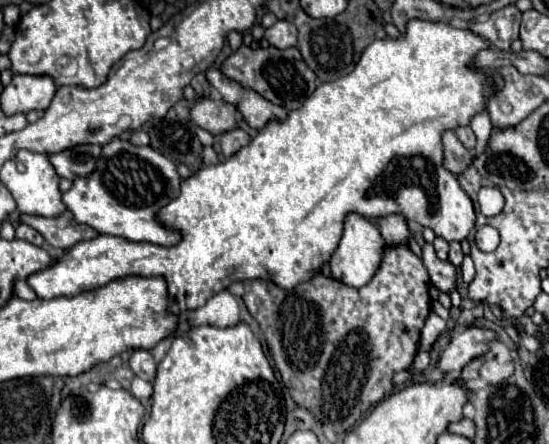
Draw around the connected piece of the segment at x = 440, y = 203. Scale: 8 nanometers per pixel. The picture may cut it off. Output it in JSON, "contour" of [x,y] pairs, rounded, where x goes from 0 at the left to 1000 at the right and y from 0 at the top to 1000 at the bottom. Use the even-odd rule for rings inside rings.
{"contour":[[[752,43],[741,52],[741,74],[727,88],[687,88],[679,92],[658,124],[654,142],[647,146],[647,155],[603,187],[585,187],[574,200],[574,214],[566,214],[566,223],[559,223],[559,232],[552,232],[552,241],[545,250],[530,250],[523,259],[519,277],[505,277],[494,273],[483,291],[475,291],[475,300],[450,327],[443,331],[443,340],[428,345],[421,358],[413,358],[410,367],[395,367],[395,372],[373,372],[366,376],[362,390],[348,394],[344,403],[333,408],[330,421],[330,439],[311,453],[304,466],[297,466],[286,484],[286,493],[333,525],[333,538],[326,552],[319,556],[290,556],[290,552],[275,552],[275,547],[242,547],[242,543],[224,543],[217,534],[199,534],[199,529],[180,529],[177,538],[166,543],[151,543],[140,547],[133,561],[126,561],[126,570],[118,570],[115,579],[107,579],[107,588],[100,588],[100,597],[93,597],[82,610],[60,615],[49,637],[53,646],[67,660],[67,669],[75,673],[97,673],[107,664],[140,664],[155,651],[173,651],[184,646],[206,628],[228,624],[228,619],[260,619],[260,624],[282,624],[282,619],[297,619],[304,628],[308,642],[308,664],[311,664],[311,700],[319,705],[333,705],[341,700],[341,669],[344,669],[344,696],[359,696],[366,687],[373,687],[373,678],[388,664],[399,660],[406,651],[417,646],[417,637],[424,633],[446,633],[446,628],[486,628],[494,624],[508,646],[530,651],[541,637],[548,637],[552,628],[563,628],[574,610],[585,606],[585,597],[592,588],[599,588],[603,570],[610,565],[621,525],[625,525],[625,493],[636,475],[650,475],[661,489],[698,489],[709,480],[730,480],[738,484],[741,498],[760,498],[770,511],[785,511],[792,520],[796,534],[807,534],[811,543],[843,543],[854,520],[865,511],[865,475],[862,475],[862,457],[851,444],[851,435],[840,426],[836,408],[829,394],[818,394],[818,385],[807,376],[807,327],[803,327],[803,304],[814,291],[829,291],[836,286],[836,277],[851,282],[854,268],[883,245],[883,227],[891,214],[891,196],[883,191],[883,164],[865,160],[854,151],[862,124],[869,115],[876,115],[880,106],[887,106],[887,92],[880,92],[876,83],[869,83],[865,74],[858,74],[854,65],[829,65],[814,52],[781,52],[781,47],[763,47]]]}

